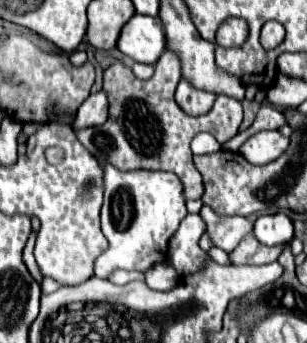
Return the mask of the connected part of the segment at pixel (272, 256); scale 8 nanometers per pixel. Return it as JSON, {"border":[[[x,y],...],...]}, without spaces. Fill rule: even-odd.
{"border":[[[247,235],[231,253],[231,261],[235,265],[265,265],[271,261],[277,261],[281,249],[285,249],[289,243],[285,245],[275,245],[275,247],[267,247],[263,243],[259,243],[253,235]]]}

